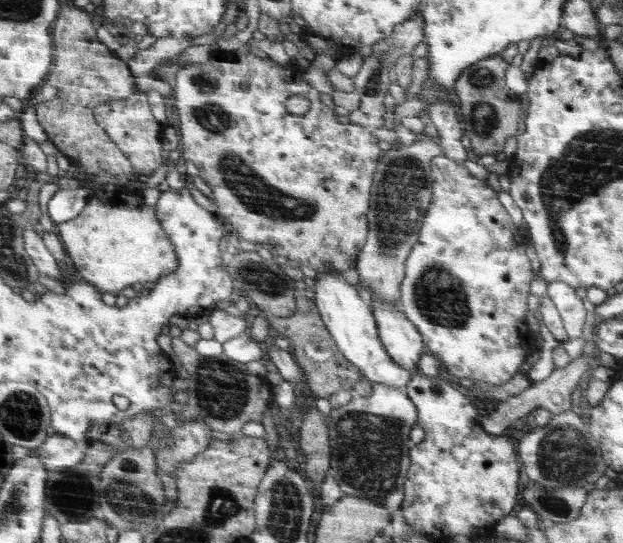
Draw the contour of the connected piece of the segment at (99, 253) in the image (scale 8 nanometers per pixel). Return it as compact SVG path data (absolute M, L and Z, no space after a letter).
M140 194L130 200L123 198L111 201L90 196L81 213L75 219L57 224L55 233L60 238L71 265L83 276L84 281L102 292L115 295L115 291L123 291L125 287L133 286L133 283L157 281L159 277L178 269L179 257L175 245L161 225L157 210L147 207Z

